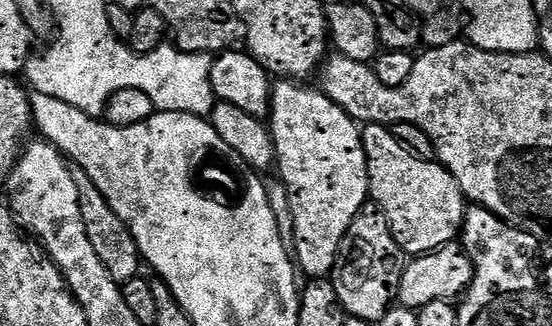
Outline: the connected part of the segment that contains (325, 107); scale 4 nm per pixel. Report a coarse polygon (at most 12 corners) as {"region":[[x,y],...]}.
{"region":[[274,86],[296,264],[336,268],[370,198],[361,127],[324,90]]}

